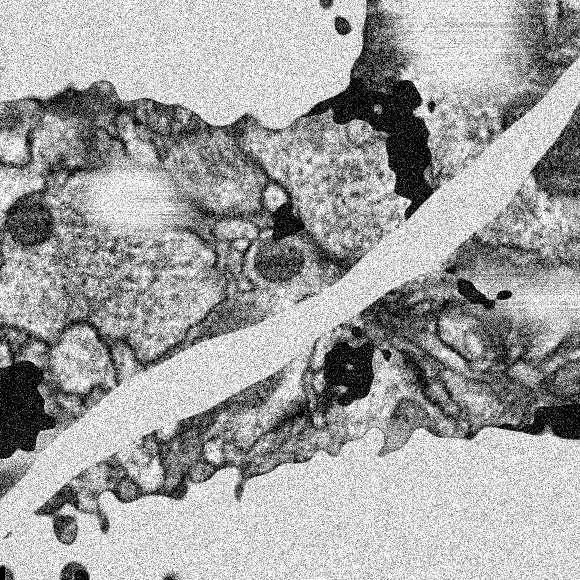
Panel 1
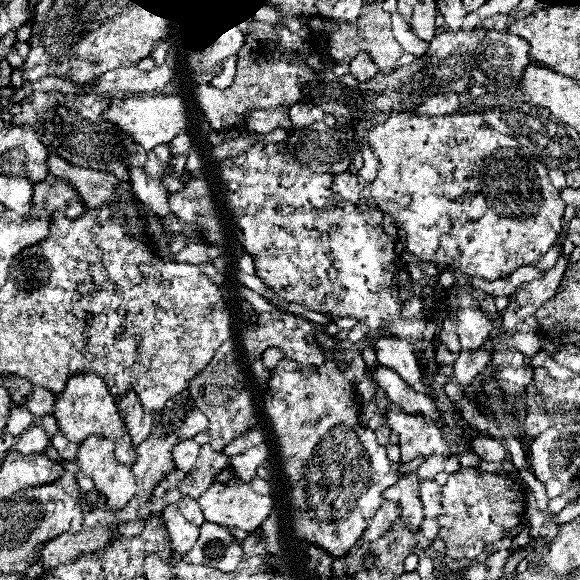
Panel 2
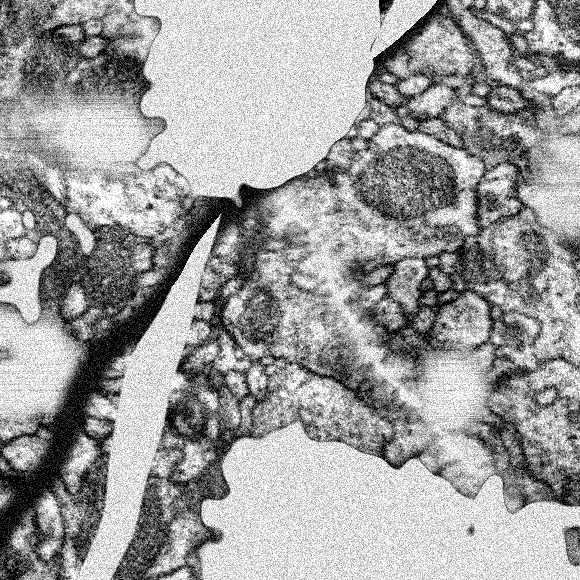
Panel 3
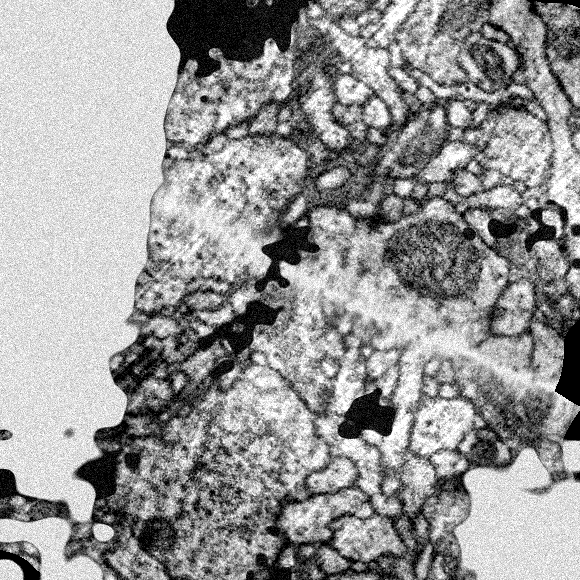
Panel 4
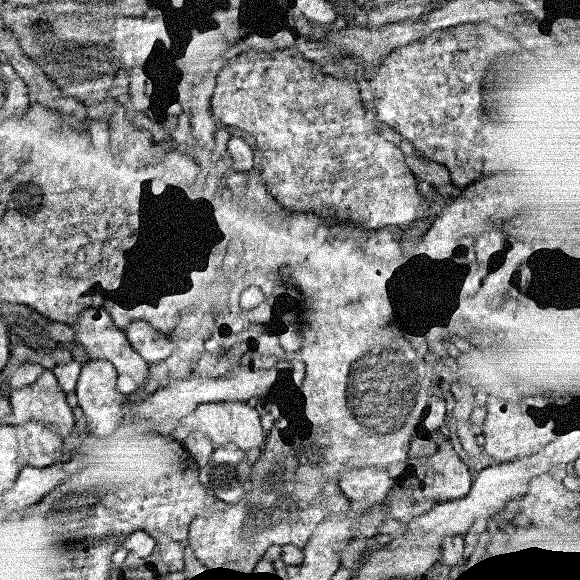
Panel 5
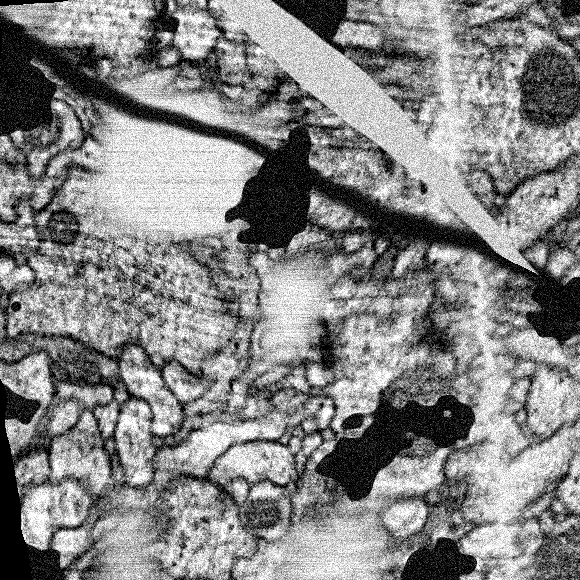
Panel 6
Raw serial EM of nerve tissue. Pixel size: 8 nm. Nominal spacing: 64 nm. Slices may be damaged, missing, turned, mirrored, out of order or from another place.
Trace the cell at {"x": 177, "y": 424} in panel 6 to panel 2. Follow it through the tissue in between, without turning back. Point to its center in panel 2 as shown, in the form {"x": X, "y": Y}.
{"x": 85, "y": 408}

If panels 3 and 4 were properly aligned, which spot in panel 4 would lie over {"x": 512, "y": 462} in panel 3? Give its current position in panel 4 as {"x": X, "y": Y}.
{"x": 421, "y": 557}

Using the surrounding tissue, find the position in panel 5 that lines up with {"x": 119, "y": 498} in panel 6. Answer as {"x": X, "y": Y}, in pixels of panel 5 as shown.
{"x": 84, "y": 445}

